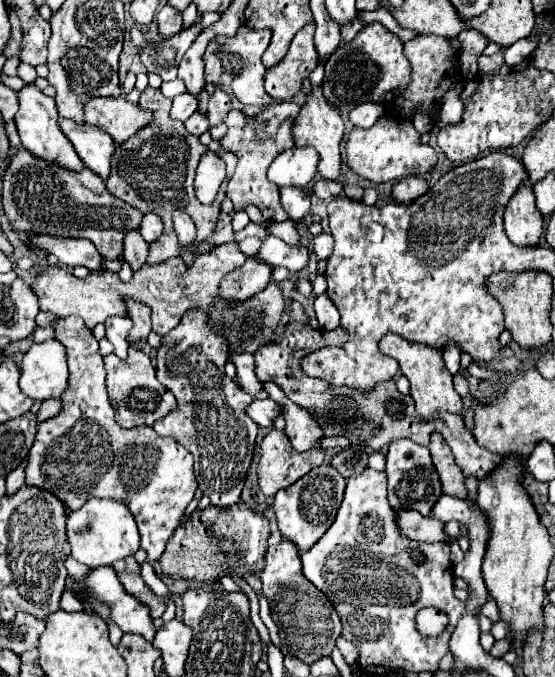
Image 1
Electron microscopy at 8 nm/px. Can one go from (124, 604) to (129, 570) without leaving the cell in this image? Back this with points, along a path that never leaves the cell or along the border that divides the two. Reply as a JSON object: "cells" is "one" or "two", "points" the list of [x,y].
{"cells":"two","points":[[112,566],[125,592],[133,595],[141,604],[147,605],[149,607],[149,616],[153,620]]}

